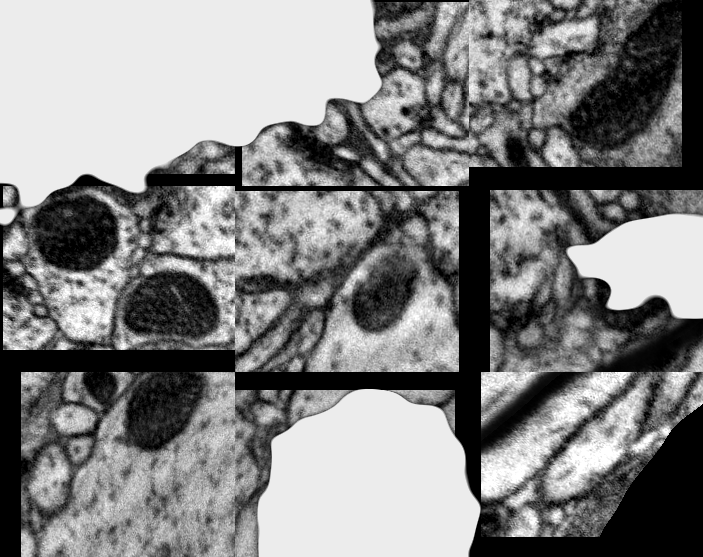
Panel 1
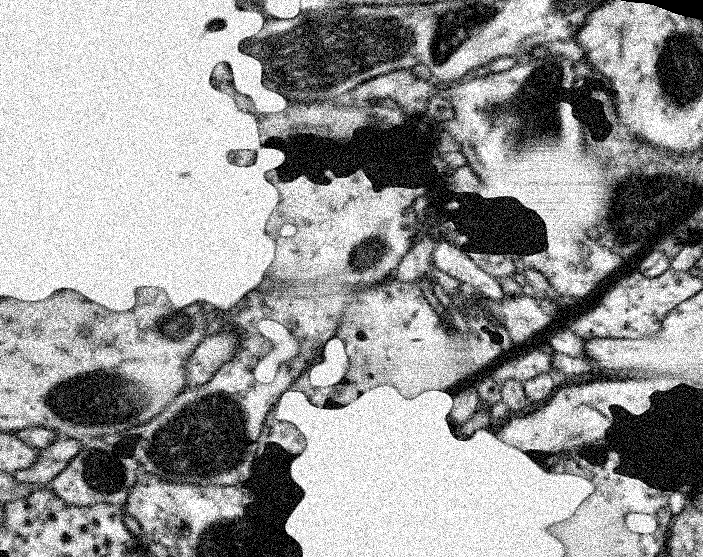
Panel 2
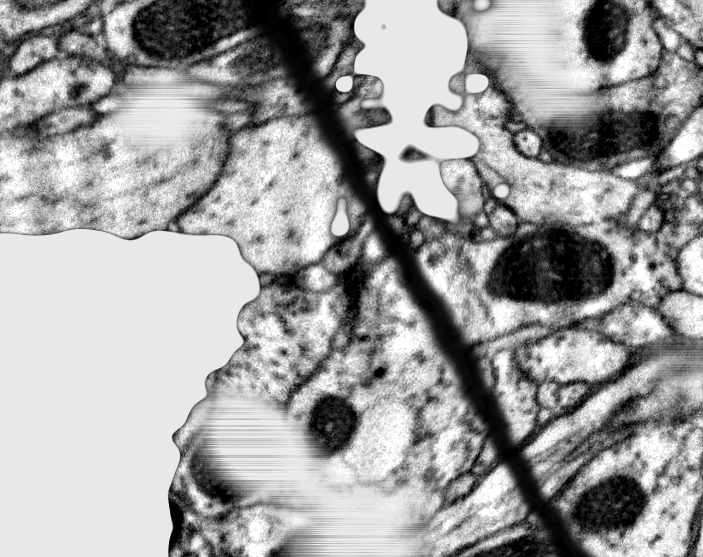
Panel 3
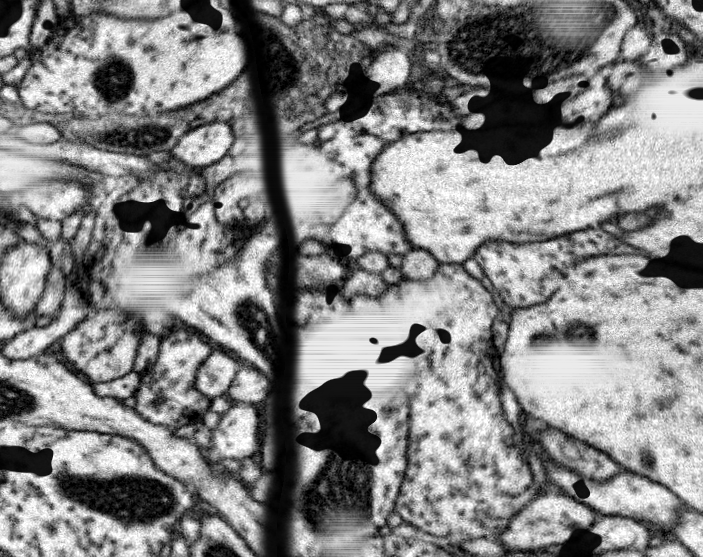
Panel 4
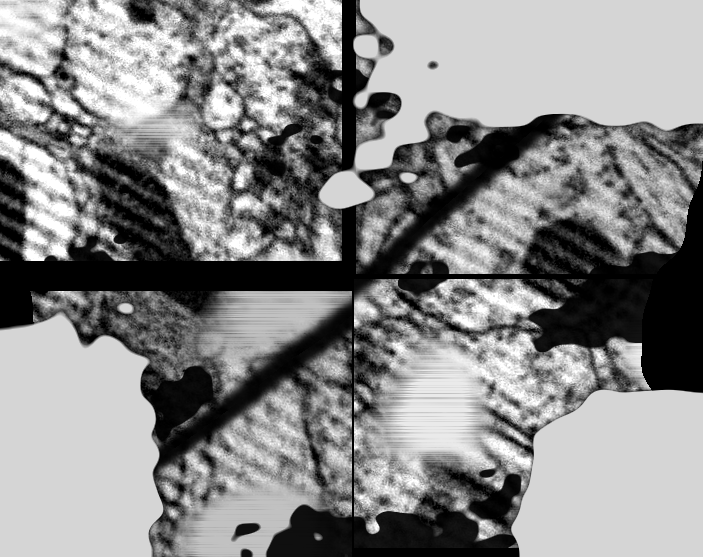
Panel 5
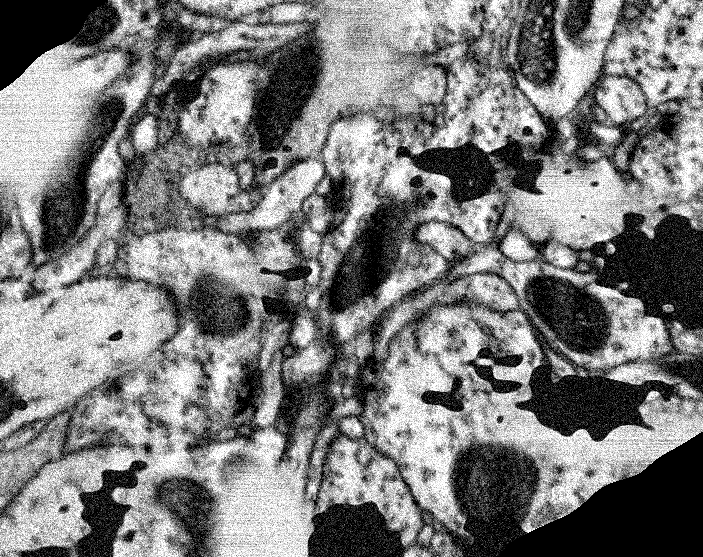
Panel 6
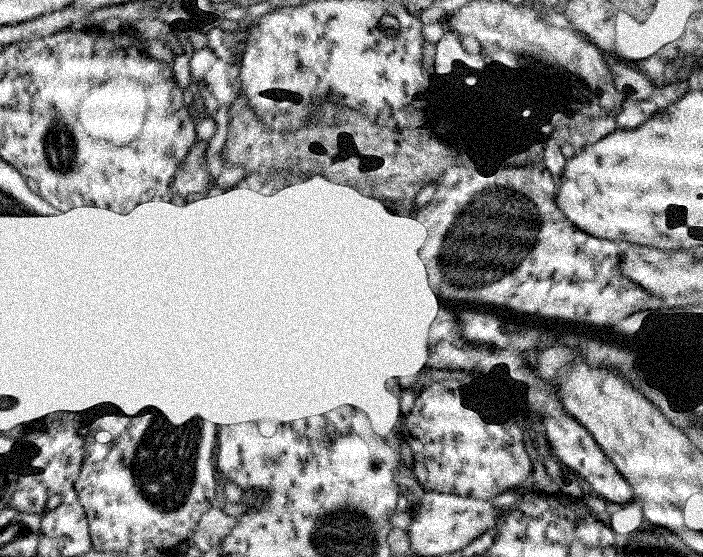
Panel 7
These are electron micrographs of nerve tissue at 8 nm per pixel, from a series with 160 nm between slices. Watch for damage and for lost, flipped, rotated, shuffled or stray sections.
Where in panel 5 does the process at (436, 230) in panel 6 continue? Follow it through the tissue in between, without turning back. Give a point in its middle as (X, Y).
(380, 212)

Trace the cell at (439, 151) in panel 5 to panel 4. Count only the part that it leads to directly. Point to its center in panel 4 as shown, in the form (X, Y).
(251, 388)

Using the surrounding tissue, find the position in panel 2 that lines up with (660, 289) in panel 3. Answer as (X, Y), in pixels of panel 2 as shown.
(637, 331)

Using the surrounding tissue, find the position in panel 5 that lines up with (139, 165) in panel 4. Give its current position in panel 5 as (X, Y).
(232, 28)

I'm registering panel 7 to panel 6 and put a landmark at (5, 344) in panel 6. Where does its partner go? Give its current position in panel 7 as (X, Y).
(675, 153)

